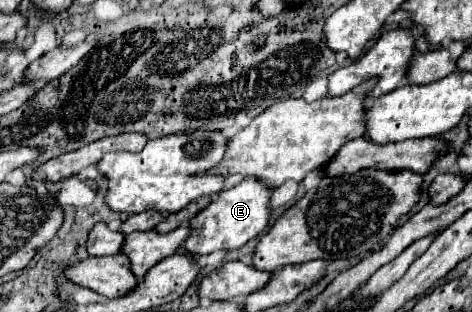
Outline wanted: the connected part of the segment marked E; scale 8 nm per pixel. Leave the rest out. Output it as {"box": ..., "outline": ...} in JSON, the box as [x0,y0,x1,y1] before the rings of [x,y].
{"box":[182,177,274,255],"outline":[[[246,177],[236,187],[226,189],[190,221],[192,235],[186,239],[186,243],[182,243],[182,249],[192,255],[208,255],[218,249],[238,249],[246,245],[268,227],[272,215],[272,191],[274,189],[268,189],[264,181],[256,181],[256,177]]]}

